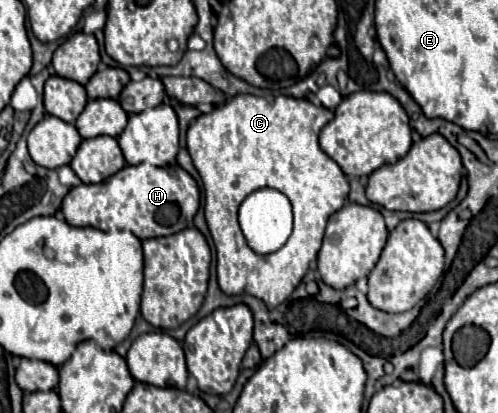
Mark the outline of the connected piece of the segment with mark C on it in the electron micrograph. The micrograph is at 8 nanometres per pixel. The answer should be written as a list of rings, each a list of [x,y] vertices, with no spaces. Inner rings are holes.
[[[239,94],[231,102],[217,106],[211,114],[201,114],[187,130],[187,150],[193,158],[195,168],[199,170],[205,186],[205,218],[209,224],[209,232],[213,236],[213,244],[217,250],[217,278],[219,288],[225,294],[251,294],[261,298],[267,308],[279,306],[303,280],[309,270],[309,264],[317,258],[321,248],[321,240],[325,234],[325,226],[329,216],[339,210],[349,194],[349,182],[343,170],[319,148],[319,132],[321,128],[333,120],[333,112],[315,106],[309,100],[289,98],[279,95],[273,102],[253,94]],[[259,188],[275,188],[283,192],[293,204],[293,234],[289,242],[279,250],[267,256],[267,262],[255,262],[255,252],[245,246],[245,238],[237,224],[237,208],[247,194]]]

